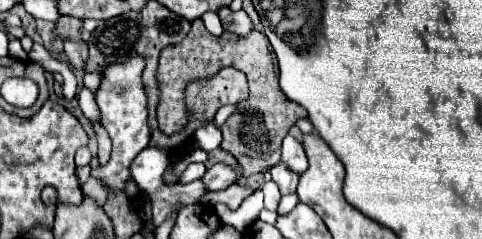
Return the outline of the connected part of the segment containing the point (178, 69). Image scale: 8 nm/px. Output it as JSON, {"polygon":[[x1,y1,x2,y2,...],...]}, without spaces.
{"polygon":[[201,19,193,21,191,31,181,43,169,45,161,51,161,61,157,69,157,83,161,93,157,105,157,121,159,129,165,135,179,133,189,123,189,109,185,107,185,87,191,81,215,77,223,67,235,67,243,71,249,79,249,99,239,105,245,117,229,117,221,127,221,147,239,161,239,165,243,167,243,175,249,177,279,163,281,153,277,151,281,149,283,137,299,119,307,117,307,111,297,103,291,103,279,89,269,39,263,33,251,31,247,37,239,37,225,31,223,35,215,37,205,29]]}

